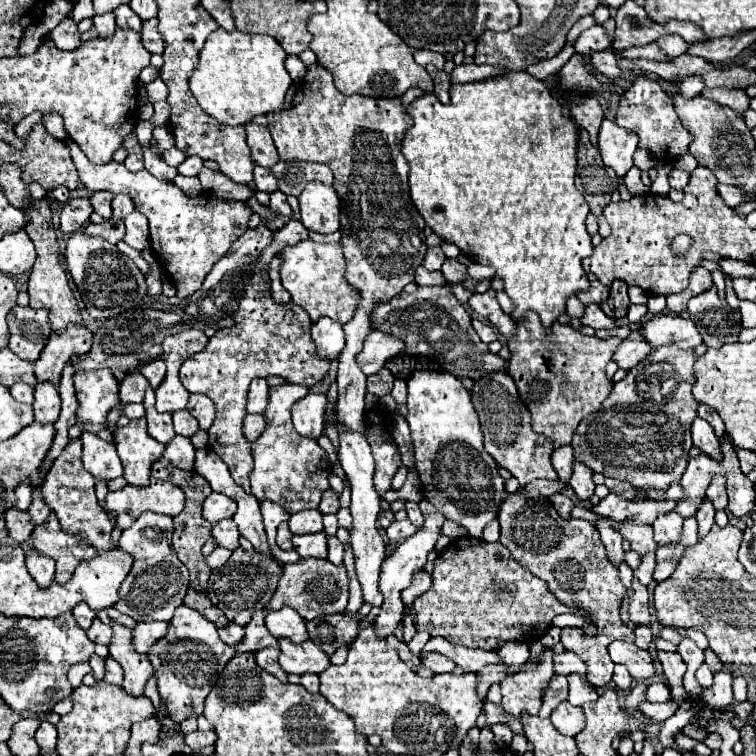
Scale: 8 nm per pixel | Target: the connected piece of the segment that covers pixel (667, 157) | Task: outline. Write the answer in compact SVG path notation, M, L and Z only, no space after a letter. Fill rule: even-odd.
M637 77L631 87L621 95L615 123L639 135L639 149L645 149L663 163L671 163L685 155L691 145L691 133L683 127L681 119L675 115L671 97L663 91L661 83L649 77Z

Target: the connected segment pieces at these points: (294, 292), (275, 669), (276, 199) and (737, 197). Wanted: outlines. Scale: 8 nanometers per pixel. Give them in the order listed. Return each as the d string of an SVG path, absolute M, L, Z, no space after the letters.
M305 239L295 247L287 247L279 255L283 259L281 267L283 287L291 293L293 303L301 305L309 313L313 323L323 315L331 317L341 325L353 317L353 311L359 303L359 293L353 287L347 287L347 281L343 277L345 273L343 243L315 243L311 239Z
M263 649L263 651L257 651L255 653L255 661L257 661L257 665L261 669L269 671L271 675L275 675L281 681L287 681L287 673L279 667L277 657L279 657L279 649Z
M281 191L271 193L271 205L269 205L269 209L275 211L277 215L287 215L287 217L291 217L291 207L287 205L287 197L285 197Z
M717 185L719 189L719 195L723 197L723 201L729 205L729 207L737 207L741 203L747 203L747 195L743 195L743 189L741 187L735 187L735 185Z

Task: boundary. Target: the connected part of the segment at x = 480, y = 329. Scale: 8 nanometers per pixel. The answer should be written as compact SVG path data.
M473 321L473 329L477 331L477 335L481 337L483 343L491 343L491 341L497 341L497 333L493 331L493 327L489 327L487 323L483 321Z

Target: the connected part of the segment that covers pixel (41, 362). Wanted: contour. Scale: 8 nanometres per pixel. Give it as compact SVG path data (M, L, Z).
M69 325L61 335L51 335L41 357L35 361L35 375L39 383L59 385L61 371L71 355L81 355L91 349L93 335L85 327Z

